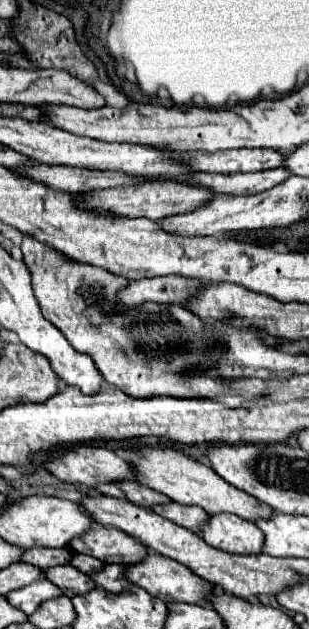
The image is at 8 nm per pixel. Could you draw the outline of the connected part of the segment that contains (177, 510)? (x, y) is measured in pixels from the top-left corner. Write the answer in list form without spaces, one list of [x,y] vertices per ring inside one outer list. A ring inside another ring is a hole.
[[[175,501],[163,503],[163,505],[153,505],[151,509],[157,515],[161,515],[161,517],[165,517],[165,519],[169,519],[189,531],[195,531],[195,533],[199,533],[199,527],[209,519],[209,515],[203,509],[193,507],[193,505],[179,505]]]

